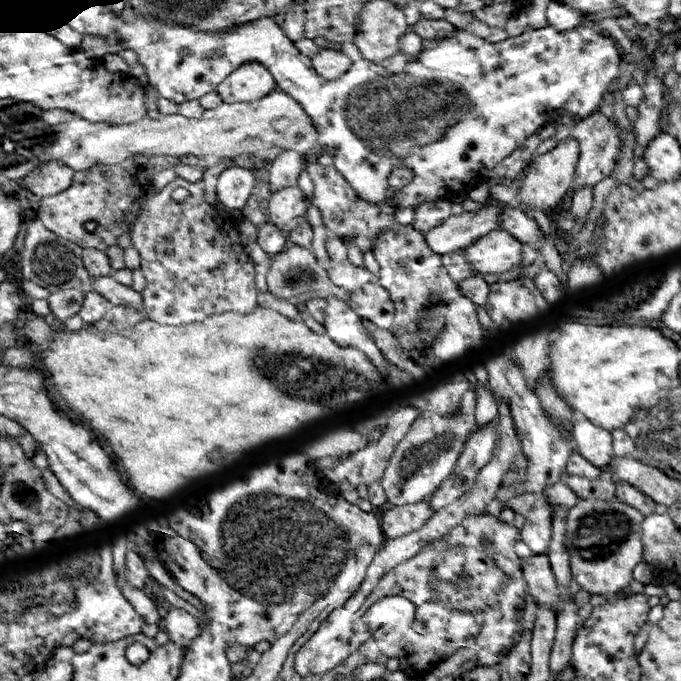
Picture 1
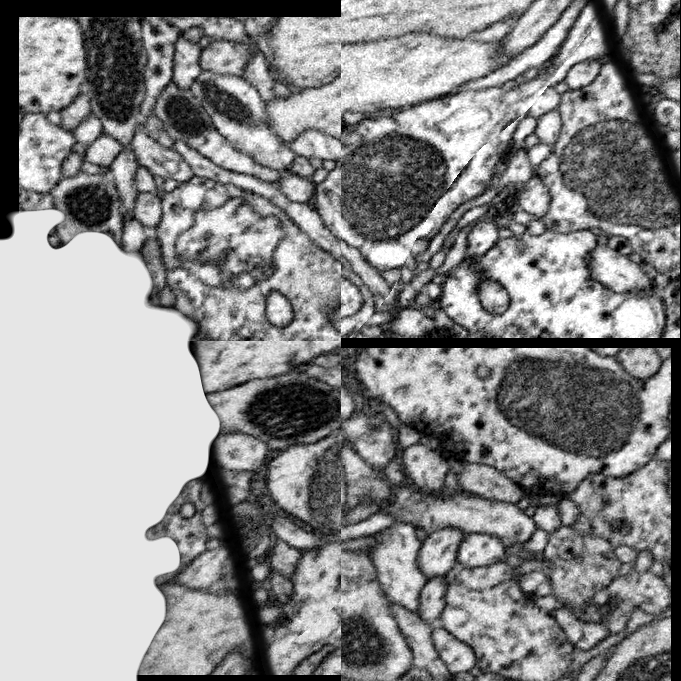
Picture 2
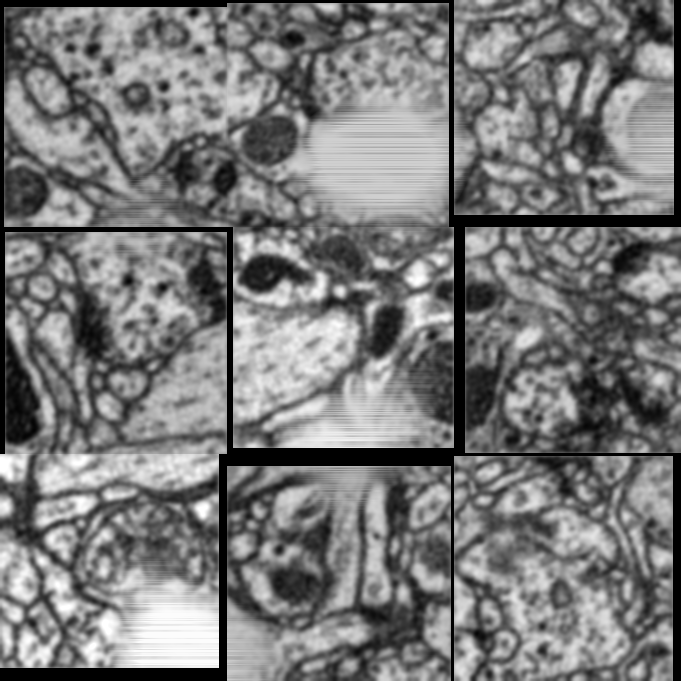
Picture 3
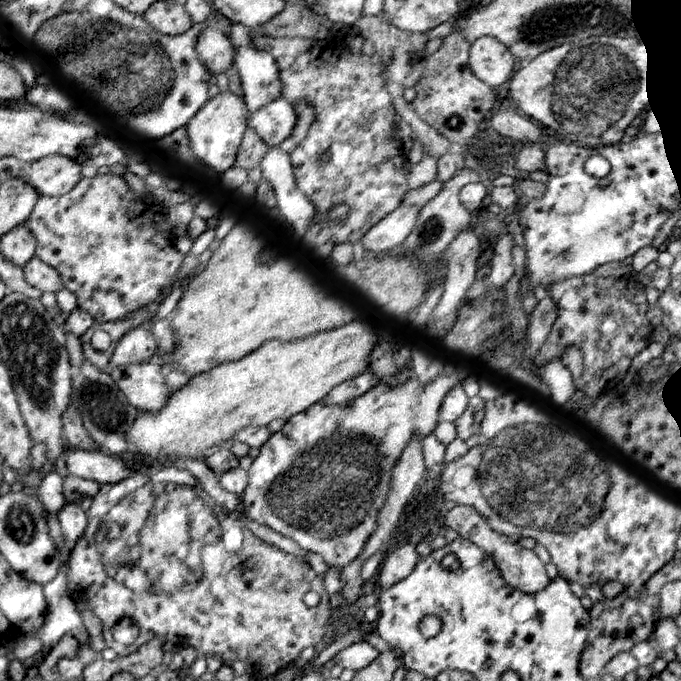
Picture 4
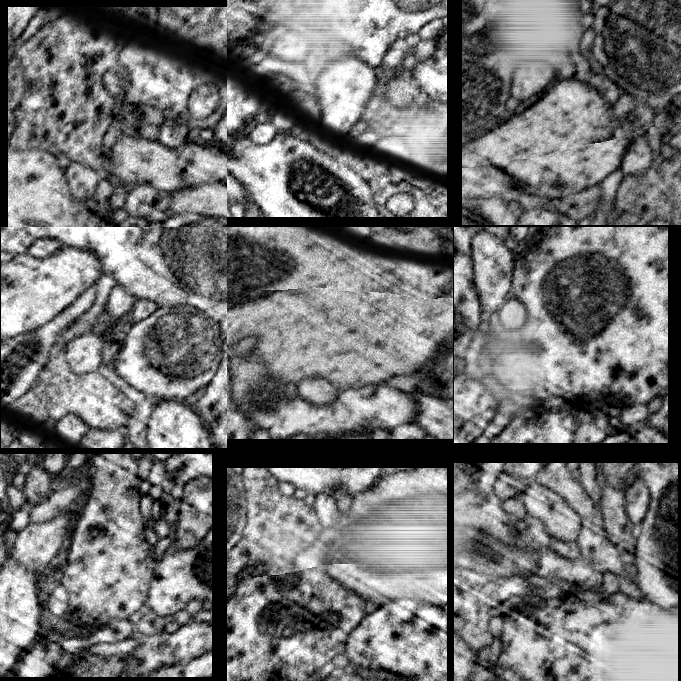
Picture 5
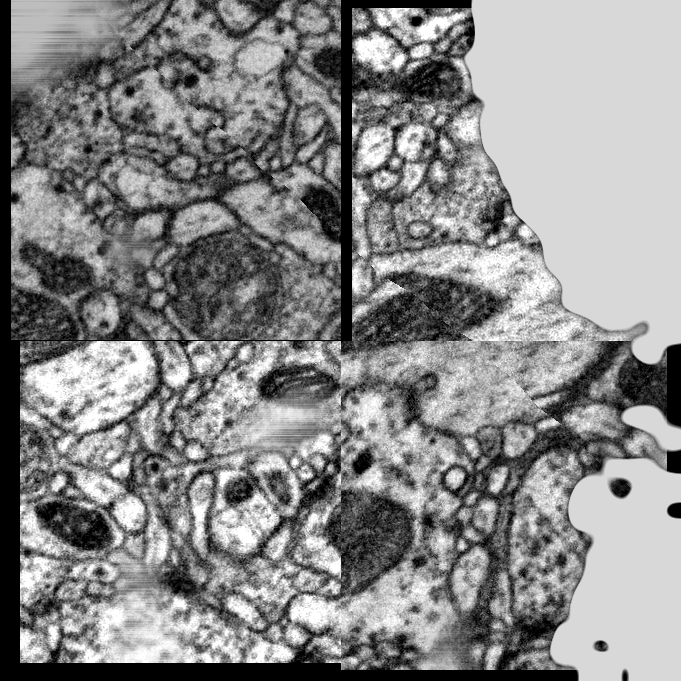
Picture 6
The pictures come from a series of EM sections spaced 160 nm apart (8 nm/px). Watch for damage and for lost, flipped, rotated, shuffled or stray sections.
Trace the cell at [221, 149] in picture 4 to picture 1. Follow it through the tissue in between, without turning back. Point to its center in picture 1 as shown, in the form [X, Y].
[287, 204]

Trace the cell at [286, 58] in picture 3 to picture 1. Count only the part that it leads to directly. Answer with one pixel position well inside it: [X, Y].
[5, 138]

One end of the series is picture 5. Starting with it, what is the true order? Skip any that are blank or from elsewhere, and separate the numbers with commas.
5, 6, 1, 2, 4, 3

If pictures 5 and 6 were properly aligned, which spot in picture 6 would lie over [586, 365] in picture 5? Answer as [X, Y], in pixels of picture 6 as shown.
[347, 610]

